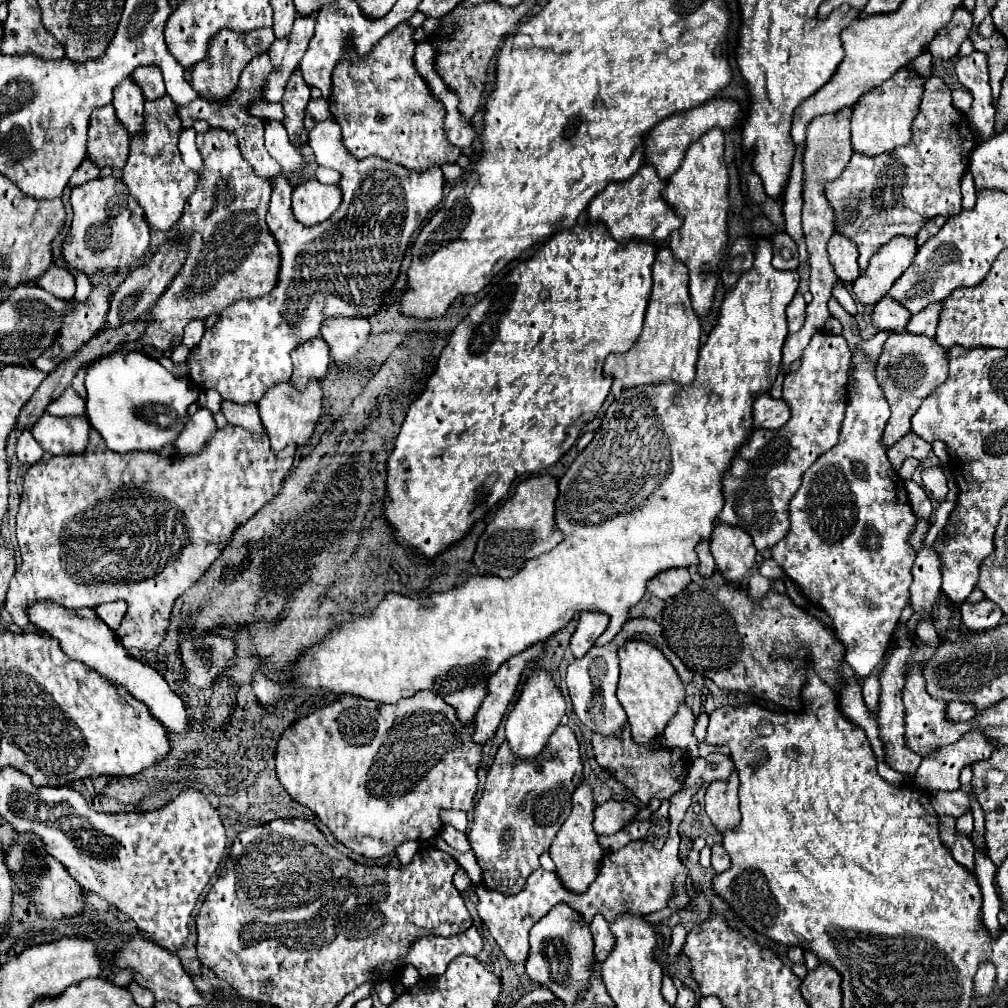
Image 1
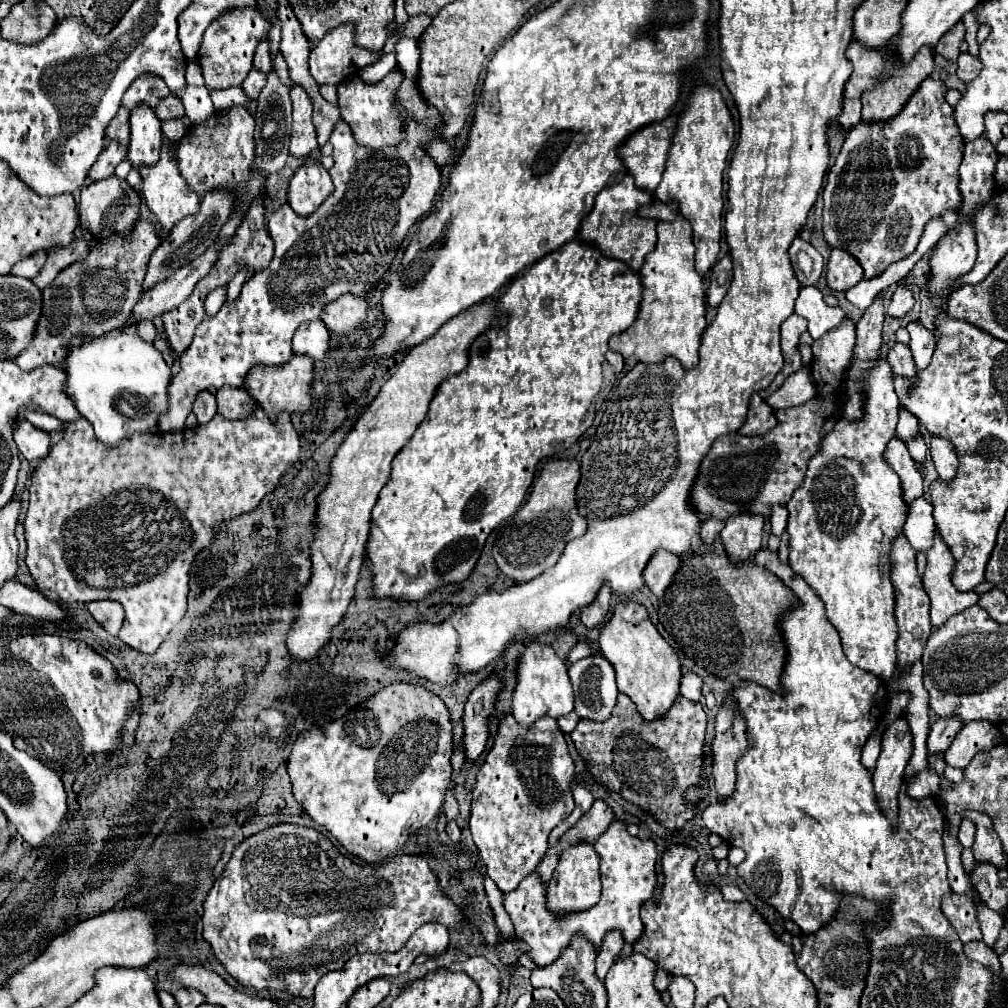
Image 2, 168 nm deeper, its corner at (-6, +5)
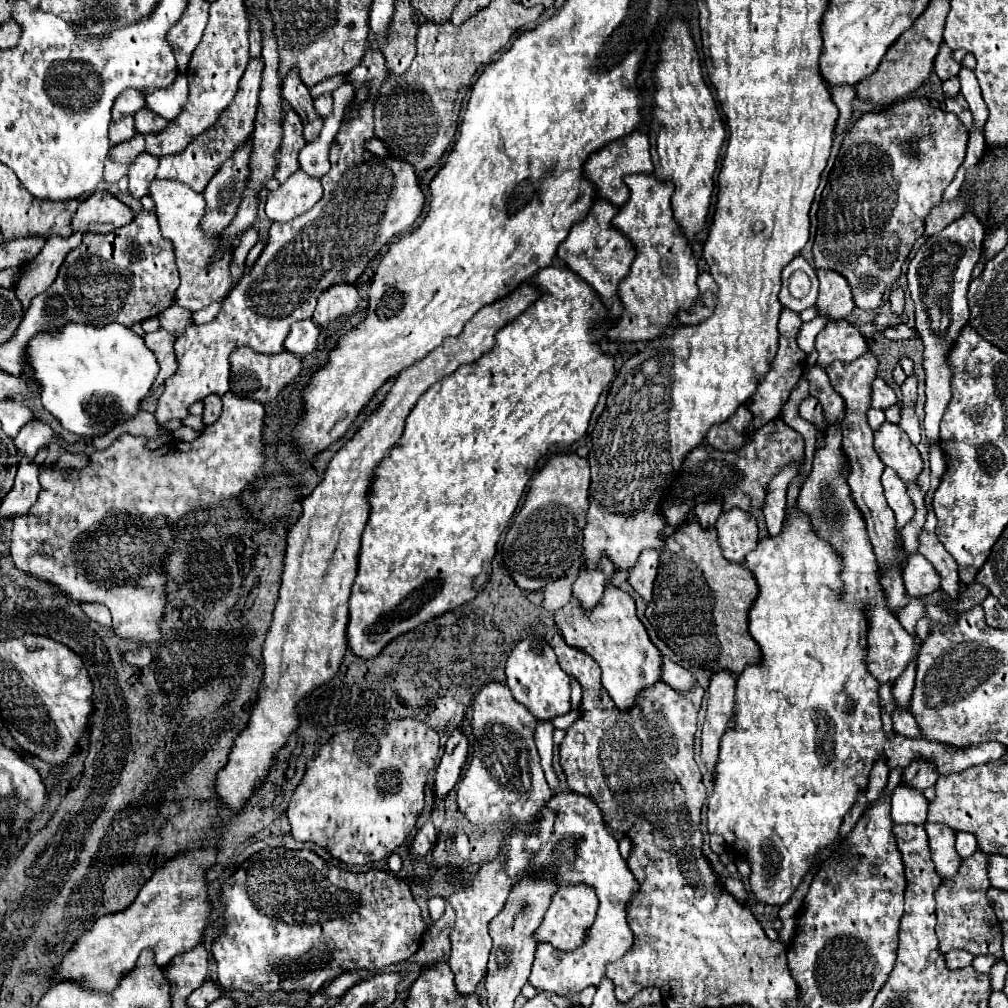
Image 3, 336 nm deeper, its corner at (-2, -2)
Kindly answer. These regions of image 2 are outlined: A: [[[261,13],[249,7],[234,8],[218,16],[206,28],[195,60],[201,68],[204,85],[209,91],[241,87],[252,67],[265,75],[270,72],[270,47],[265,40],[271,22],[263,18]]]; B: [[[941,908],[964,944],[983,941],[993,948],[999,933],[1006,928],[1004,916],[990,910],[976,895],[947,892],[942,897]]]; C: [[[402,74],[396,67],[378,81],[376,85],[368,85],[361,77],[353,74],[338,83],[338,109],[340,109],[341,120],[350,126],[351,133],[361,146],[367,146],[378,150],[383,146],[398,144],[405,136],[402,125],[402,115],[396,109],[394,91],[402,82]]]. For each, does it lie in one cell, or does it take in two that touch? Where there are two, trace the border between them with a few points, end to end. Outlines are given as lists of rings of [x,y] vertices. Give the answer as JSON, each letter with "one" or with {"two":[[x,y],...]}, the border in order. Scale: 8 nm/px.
{"A":{"two":[[264,41],[262,40],[254,48],[253,66]]},"B":{"two":[[976,898],[976,915],[983,940]]},"C":"one"}

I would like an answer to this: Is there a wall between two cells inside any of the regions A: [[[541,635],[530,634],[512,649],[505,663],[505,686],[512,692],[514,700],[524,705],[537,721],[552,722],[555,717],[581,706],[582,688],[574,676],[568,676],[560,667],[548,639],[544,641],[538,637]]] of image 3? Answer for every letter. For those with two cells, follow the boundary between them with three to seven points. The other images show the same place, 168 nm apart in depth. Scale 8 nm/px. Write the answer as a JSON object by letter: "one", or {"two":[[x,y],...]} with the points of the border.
{"A":{"two":[[569,676],[569,693],[570,709]]}}

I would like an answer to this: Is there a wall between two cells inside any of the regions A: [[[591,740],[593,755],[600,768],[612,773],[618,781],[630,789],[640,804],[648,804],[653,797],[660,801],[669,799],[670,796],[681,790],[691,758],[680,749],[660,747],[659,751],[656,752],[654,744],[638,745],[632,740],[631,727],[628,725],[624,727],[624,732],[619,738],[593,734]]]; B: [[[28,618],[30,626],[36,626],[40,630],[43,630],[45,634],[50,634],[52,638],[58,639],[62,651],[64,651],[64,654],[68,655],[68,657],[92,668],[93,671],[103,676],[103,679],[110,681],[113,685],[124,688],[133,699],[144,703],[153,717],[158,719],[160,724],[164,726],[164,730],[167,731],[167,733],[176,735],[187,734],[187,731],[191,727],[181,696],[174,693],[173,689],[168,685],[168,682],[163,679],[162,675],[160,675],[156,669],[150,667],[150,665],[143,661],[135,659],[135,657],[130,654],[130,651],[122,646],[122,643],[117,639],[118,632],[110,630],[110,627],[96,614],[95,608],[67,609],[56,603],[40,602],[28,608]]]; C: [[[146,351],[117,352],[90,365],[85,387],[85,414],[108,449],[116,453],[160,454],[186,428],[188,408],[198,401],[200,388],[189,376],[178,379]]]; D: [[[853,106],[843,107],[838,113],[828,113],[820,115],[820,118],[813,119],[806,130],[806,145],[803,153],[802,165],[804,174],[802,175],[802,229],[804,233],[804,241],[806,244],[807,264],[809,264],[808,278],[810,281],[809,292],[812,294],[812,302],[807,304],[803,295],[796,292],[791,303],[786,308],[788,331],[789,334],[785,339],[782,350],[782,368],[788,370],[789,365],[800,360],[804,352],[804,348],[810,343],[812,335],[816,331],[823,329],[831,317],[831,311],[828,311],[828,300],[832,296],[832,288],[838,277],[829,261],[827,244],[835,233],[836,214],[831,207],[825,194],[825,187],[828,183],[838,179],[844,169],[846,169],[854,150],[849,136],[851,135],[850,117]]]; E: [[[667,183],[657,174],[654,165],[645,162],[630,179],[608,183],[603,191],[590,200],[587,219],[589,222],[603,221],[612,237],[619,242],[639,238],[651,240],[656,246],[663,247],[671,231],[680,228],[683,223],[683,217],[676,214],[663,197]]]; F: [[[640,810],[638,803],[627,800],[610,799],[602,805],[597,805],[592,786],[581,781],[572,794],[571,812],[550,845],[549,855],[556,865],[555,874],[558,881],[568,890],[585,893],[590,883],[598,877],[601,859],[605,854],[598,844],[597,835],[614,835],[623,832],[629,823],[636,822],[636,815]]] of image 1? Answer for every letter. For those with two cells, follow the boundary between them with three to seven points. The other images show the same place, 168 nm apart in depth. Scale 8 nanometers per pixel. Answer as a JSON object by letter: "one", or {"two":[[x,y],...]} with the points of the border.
{"A":"one","B":"one","C":"one","D":{"two":[[807,304],[804,309],[805,318],[803,324],[795,332],[789,333]]},"E":"one","F":{"two":[[597,805],[593,811],[592,823],[593,830],[597,834]]}}

